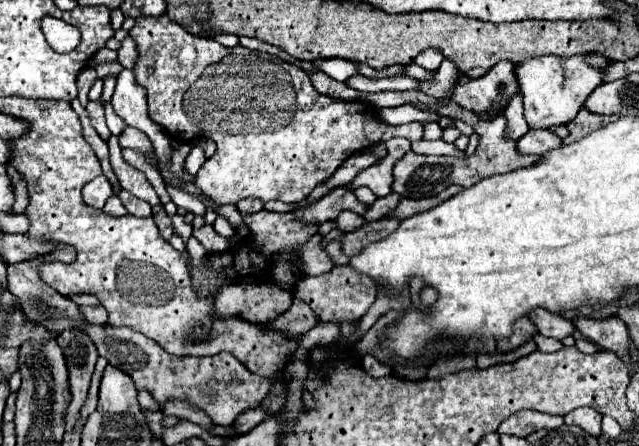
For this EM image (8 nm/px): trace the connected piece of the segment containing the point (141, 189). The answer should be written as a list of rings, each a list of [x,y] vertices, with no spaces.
[[[110,138],[108,140],[108,148],[110,148],[110,162],[112,162],[112,168],[114,168],[114,174],[118,176],[120,180],[120,186],[124,190],[128,190],[132,196],[138,196],[142,200],[146,200],[148,204],[160,204],[154,188],[148,184],[148,180],[144,178],[142,172],[134,170],[130,164],[124,162],[122,158],[122,150],[120,150],[120,144],[118,144],[118,138]]]

